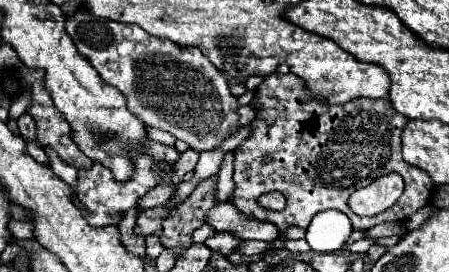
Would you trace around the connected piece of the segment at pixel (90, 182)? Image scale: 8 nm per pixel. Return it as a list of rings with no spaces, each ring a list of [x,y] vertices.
[[[140,157],[135,161],[137,173],[133,175],[133,179],[127,181],[127,185],[119,185],[119,181],[115,181],[111,169],[107,169],[105,165],[93,163],[93,167],[89,171],[79,171],[79,185],[77,185],[77,201],[79,207],[87,213],[87,219],[91,221],[91,225],[117,225],[117,219],[121,213],[137,207],[137,199],[143,197],[151,187],[156,187],[159,183],[159,165],[155,165],[149,157]]]

